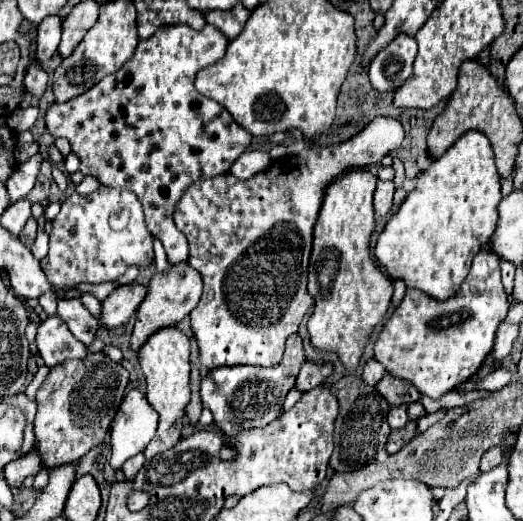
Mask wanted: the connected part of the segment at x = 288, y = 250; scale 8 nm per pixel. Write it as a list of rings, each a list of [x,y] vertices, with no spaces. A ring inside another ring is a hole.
[[[375,118],[373,122],[369,122],[355,138],[343,142],[343,144],[335,144],[335,146],[315,146],[311,150],[303,150],[301,156],[283,160],[283,162],[275,162],[267,172],[261,172],[249,180],[239,180],[233,174],[221,174],[217,178],[207,178],[207,180],[197,180],[193,184],[189,184],[189,188],[185,188],[185,194],[181,196],[181,200],[177,202],[177,208],[173,210],[173,222],[175,226],[187,236],[189,240],[189,266],[193,270],[197,270],[203,278],[203,294],[199,304],[193,308],[191,316],[191,330],[197,338],[199,344],[199,362],[205,368],[217,368],[217,366],[235,366],[235,364],[259,364],[259,366],[275,366],[279,364],[283,352],[285,352],[285,340],[297,332],[305,312],[309,308],[313,308],[313,298],[307,294],[307,268],[309,268],[309,256],[311,256],[311,246],[313,246],[313,226],[317,222],[317,214],[321,210],[321,202],[323,202],[323,190],[335,182],[337,178],[341,178],[345,172],[353,170],[353,168],[367,168],[371,164],[381,162],[381,158],[385,154],[389,154],[391,150],[395,150],[399,144],[403,142],[403,126],[393,120],[393,118]]]

